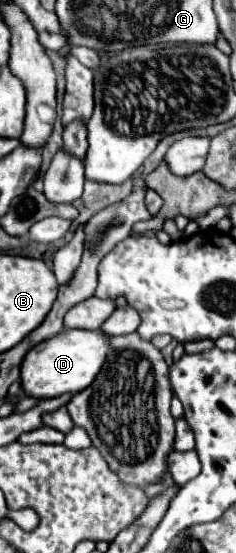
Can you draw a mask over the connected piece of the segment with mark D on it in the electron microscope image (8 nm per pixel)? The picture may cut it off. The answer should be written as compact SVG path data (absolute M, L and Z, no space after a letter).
M63 329L55 337L37 343L21 363L21 387L25 395L47 399L59 397L63 393L79 393L83 387L89 387L103 365L103 357L107 355L107 341L109 337L103 335L99 329Z

